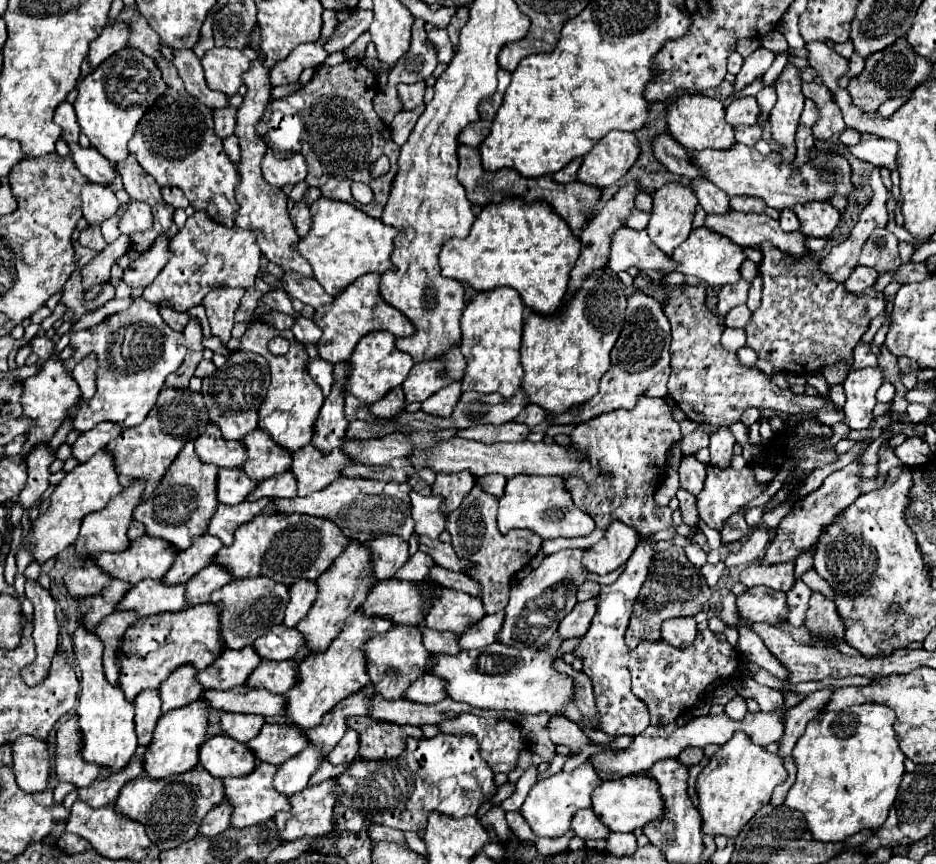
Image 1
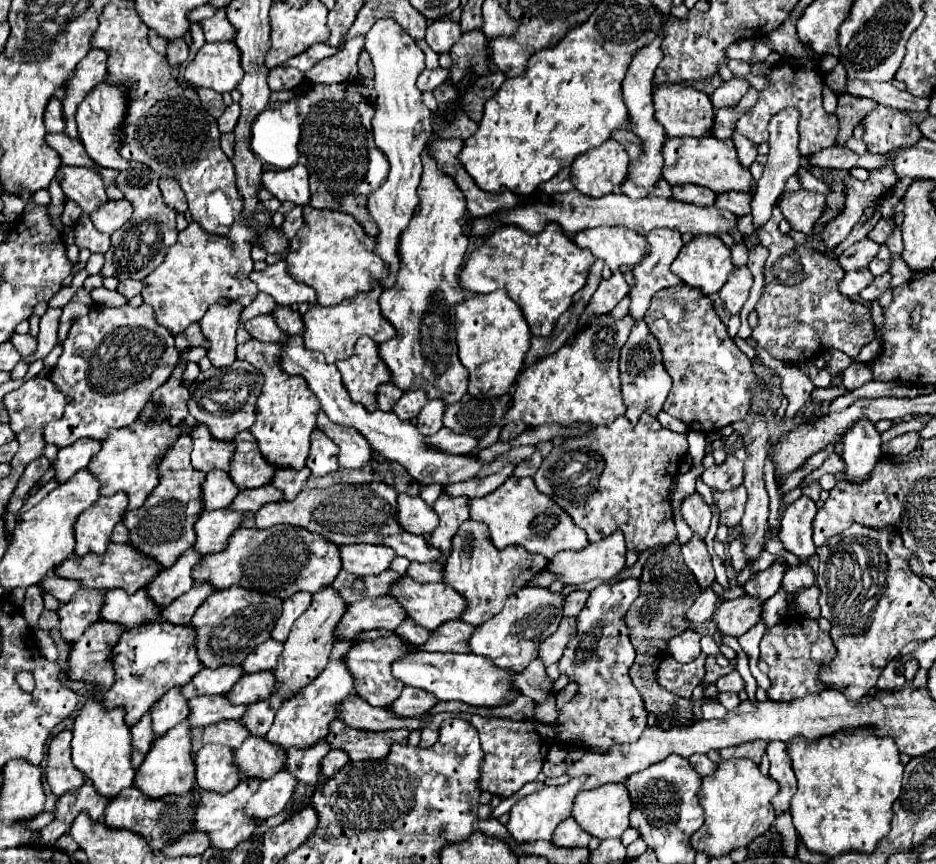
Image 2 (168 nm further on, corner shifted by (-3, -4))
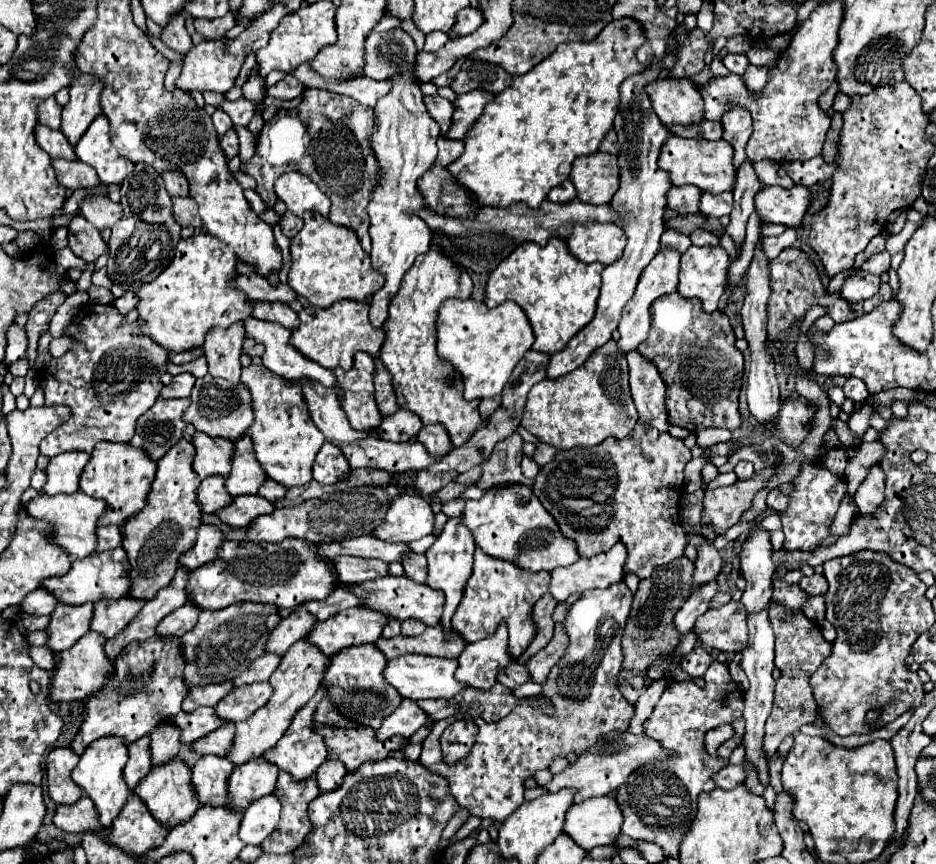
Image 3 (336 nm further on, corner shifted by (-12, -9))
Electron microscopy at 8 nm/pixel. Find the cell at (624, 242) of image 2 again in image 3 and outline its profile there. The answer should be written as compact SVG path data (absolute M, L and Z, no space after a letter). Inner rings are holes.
M593 223L589 227L577 225L573 235L567 239L569 251L583 263L599 261L603 265L617 263L625 249L625 233L613 223Z

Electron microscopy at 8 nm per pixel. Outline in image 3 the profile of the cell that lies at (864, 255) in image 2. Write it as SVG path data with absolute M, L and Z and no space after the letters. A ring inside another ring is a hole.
M883 251L883 253L871 255L871 257L861 265L861 271L873 273L873 275L881 275L883 271L889 269L889 263L891 263L891 255L889 255L887 251Z

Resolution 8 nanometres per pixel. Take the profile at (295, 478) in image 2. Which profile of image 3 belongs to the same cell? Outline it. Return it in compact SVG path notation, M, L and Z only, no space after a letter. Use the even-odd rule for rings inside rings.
M267 479L257 495L261 495L261 497L265 497L265 499L269 499L269 501L275 503L275 501L283 501L285 493L287 493L287 487L283 487L281 483L277 483L273 479Z

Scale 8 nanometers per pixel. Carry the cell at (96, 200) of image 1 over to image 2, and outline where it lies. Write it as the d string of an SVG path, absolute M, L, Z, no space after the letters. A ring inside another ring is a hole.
M62 164L56 172L56 178L66 198L74 200L84 214L90 214L92 210L96 210L96 206L102 206L108 200L98 168Z

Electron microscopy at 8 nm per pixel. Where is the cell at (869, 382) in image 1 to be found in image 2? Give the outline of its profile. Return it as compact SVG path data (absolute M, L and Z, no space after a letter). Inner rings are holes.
M856 422L844 436L842 460L846 464L846 480L862 484L880 458L880 434L872 422Z

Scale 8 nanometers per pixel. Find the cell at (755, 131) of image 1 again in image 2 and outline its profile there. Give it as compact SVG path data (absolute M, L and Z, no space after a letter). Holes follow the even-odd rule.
M738 132L732 134L732 140L734 140L734 144L736 144L736 152L738 152L740 164L742 164L744 168L750 168L752 162L756 160L756 156L758 156L758 152L756 152L758 146L756 146L754 142L748 142L748 138L744 138L744 136L738 134Z

